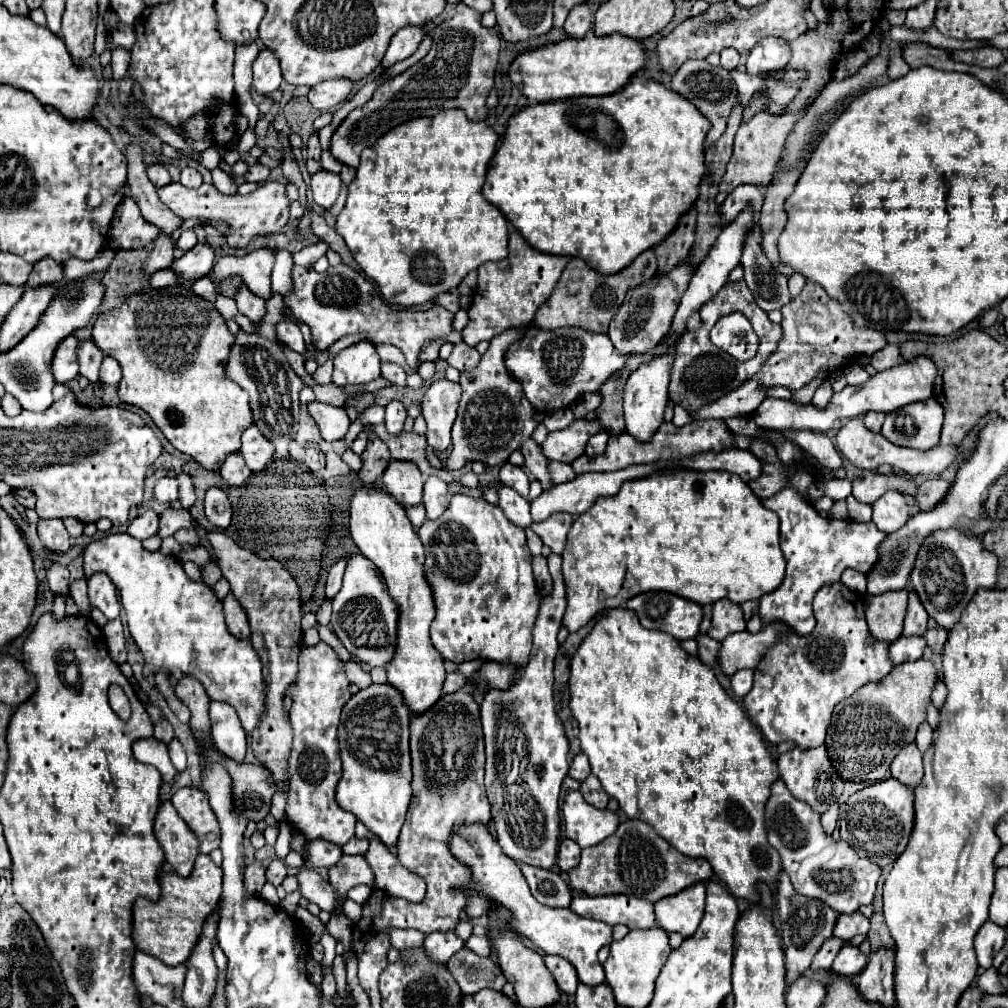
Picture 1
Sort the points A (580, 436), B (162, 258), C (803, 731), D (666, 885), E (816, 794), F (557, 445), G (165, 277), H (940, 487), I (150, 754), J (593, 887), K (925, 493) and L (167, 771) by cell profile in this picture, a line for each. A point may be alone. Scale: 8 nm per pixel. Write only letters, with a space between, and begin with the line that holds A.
A F
B
C
D J
E
G
H K
I L

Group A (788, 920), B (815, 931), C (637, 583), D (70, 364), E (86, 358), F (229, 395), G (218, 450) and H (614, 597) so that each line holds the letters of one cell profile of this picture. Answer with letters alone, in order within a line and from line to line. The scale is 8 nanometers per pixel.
A B
C H
D
E
F G

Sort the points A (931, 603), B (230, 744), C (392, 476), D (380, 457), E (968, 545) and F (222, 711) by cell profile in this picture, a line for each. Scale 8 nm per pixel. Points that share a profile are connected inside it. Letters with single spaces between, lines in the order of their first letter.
A E
B F
C
D

